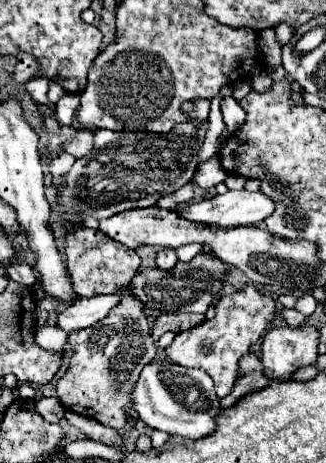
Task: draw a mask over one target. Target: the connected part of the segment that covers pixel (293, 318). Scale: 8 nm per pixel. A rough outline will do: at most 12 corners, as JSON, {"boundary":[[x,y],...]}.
{"boundary":[[281,308],[281,318],[299,328],[307,324],[307,316],[295,308]]}

